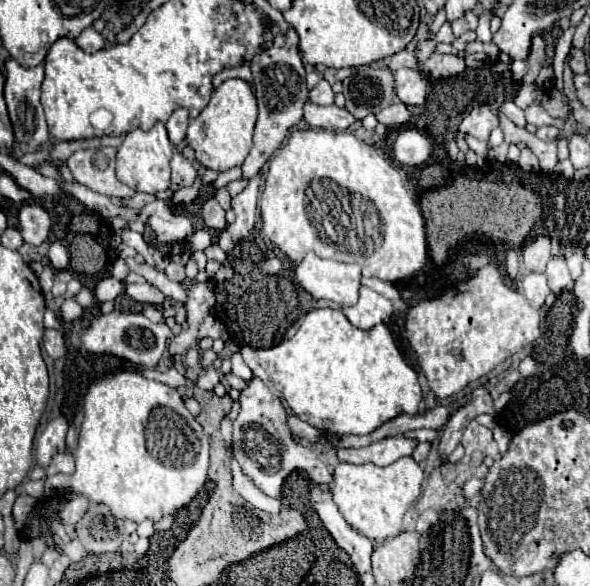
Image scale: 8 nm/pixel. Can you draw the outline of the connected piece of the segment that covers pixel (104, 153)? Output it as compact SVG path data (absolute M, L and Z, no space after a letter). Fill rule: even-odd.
M100 147L100 149L84 149L76 151L68 159L68 169L72 171L74 179L80 185L90 187L96 193L108 197L130 199L134 197L134 189L120 183L114 173L114 147Z

